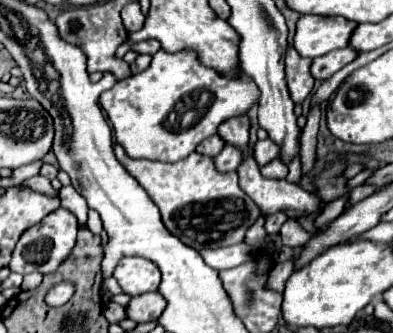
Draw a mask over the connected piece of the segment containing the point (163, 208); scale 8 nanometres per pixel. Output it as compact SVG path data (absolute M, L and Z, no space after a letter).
M118 146L118 160L140 182L148 196L156 202L164 226L194 250L224 248L244 242L246 230L258 220L260 208L238 186L238 174L216 170L214 158L192 152L188 158L164 164L152 160L132 160Z

